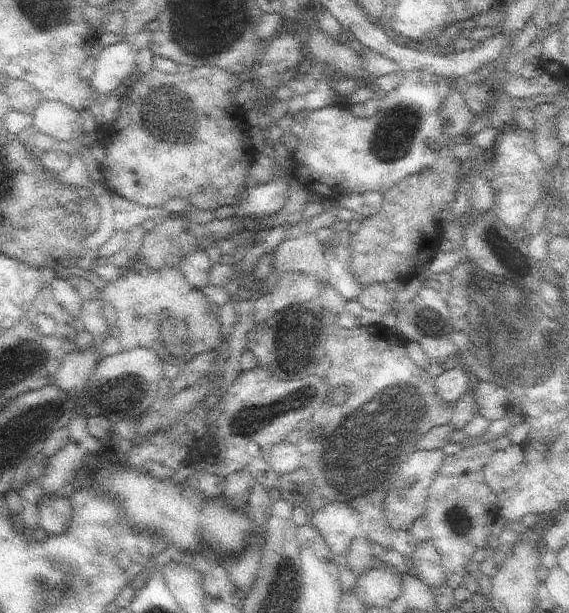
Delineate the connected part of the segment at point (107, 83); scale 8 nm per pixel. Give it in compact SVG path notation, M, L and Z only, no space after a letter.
M119 41L115 45L105 47L95 61L95 73L89 79L95 93L105 99L121 83L131 83L139 75L135 57L137 49L131 43Z

